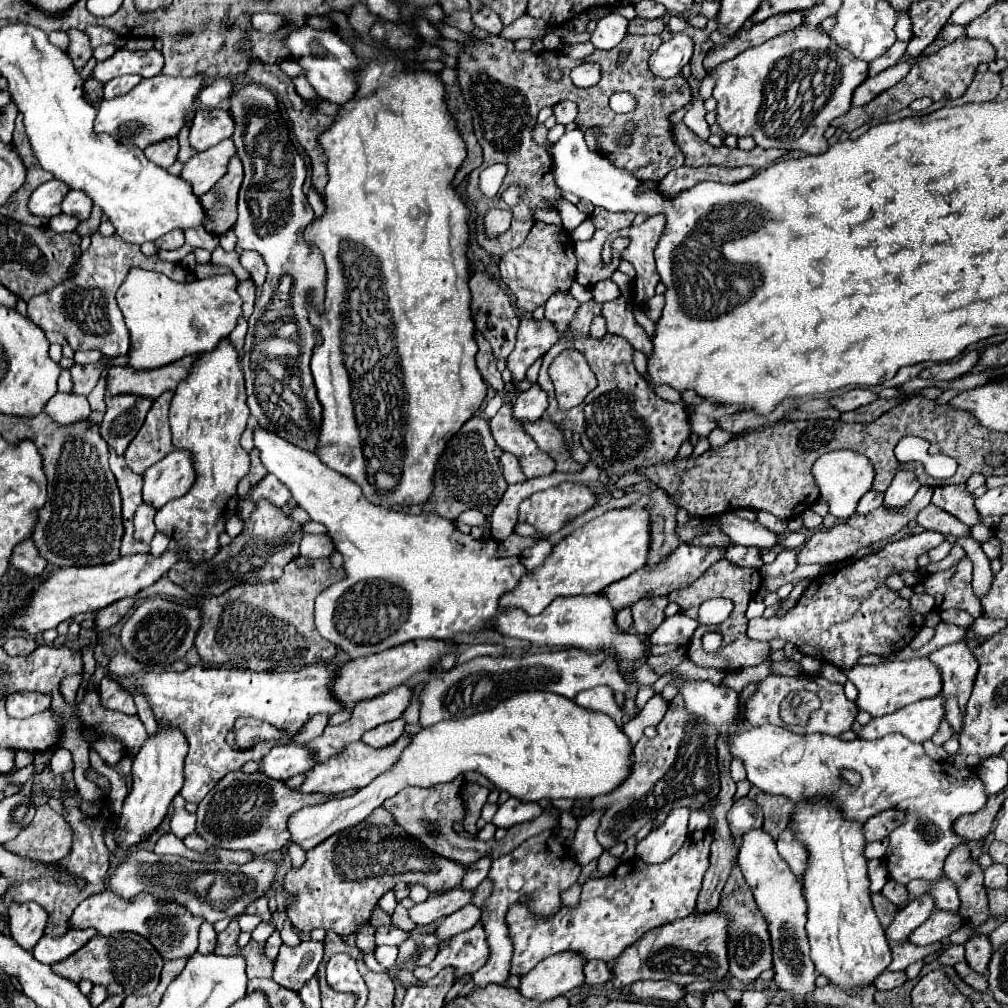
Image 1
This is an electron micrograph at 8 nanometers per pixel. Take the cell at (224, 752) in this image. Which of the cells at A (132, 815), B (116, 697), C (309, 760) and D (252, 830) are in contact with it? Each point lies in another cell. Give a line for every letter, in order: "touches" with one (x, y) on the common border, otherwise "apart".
A: touches (187, 749)
B: touches (123, 685)
C: touches (270, 751)
D: touches (218, 782)

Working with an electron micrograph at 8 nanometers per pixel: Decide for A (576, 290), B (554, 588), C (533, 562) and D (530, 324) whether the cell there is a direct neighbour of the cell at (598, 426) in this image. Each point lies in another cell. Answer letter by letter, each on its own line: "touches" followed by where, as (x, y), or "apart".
A: touches (574, 297)
B: apart
C: apart
D: touches (557, 332)

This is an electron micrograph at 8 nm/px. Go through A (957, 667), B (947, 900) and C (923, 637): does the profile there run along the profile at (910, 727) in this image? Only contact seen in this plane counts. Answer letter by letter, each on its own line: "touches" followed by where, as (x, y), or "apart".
A: touches (944, 703)
B: touches (889, 734)
C: apart

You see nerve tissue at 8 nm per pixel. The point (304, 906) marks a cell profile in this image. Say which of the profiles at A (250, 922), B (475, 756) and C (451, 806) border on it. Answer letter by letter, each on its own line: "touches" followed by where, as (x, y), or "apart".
A: apart
B: touches (344, 829)
C: touches (420, 841)

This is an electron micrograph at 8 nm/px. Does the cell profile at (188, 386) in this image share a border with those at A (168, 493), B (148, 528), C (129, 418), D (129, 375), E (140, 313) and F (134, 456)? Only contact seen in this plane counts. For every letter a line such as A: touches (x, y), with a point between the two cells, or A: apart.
A: touches (194, 479)
B: touches (154, 520)
C: apart
D: touches (187, 373)
E: touches (214, 349)
F: touches (169, 420)

